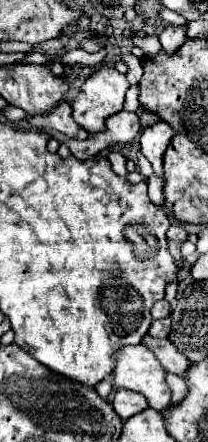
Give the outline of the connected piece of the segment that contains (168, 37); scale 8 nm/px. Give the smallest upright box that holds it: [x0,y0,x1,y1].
[159,25,187,53]

